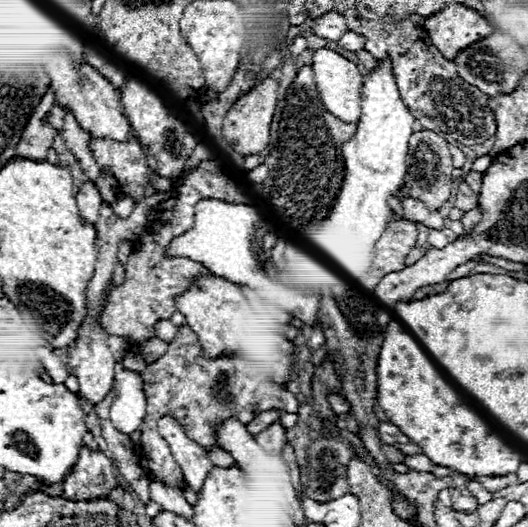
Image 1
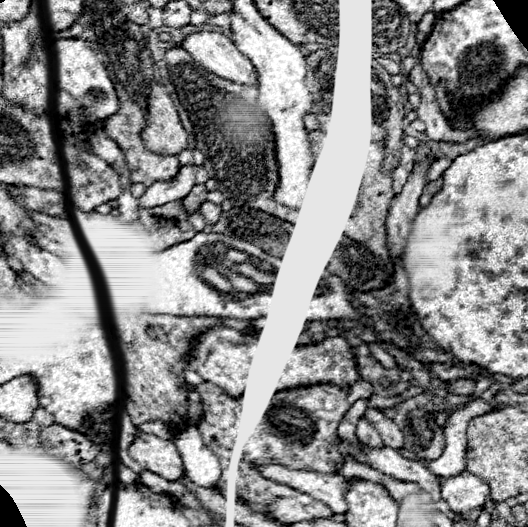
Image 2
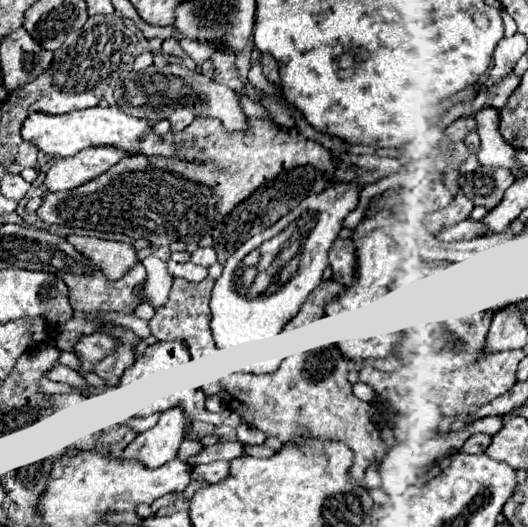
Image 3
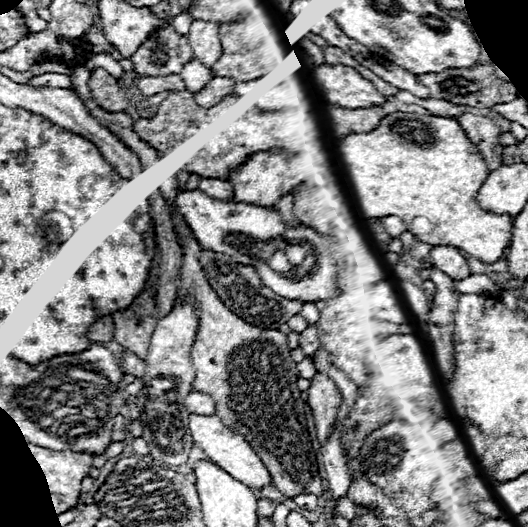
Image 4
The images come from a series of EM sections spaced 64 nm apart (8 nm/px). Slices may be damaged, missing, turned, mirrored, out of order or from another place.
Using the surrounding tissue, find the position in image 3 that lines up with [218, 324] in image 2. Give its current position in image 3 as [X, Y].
[309, 303]

